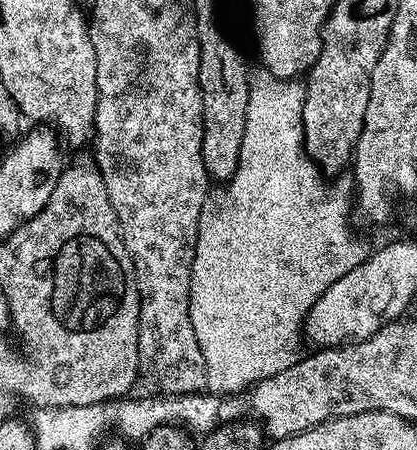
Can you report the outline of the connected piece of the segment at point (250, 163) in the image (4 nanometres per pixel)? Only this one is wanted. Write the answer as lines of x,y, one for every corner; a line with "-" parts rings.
261,73
249,84
249,104
245,118
243,145
239,153
239,162
232,177
224,184
225,192
217,200
206,202
201,210
201,220
197,226
197,244
193,254
191,269
191,289
189,290
189,312
191,313
191,329
195,329
195,341
199,341
199,349
203,349
205,362
205,385
212,394
222,397
233,397
245,393
253,384
271,377
275,373
283,373
283,369
291,369
299,358
301,343
303,344
303,328
309,315
311,305
319,301
319,297
343,273
351,273
364,259
368,259
371,251
365,248
365,243
353,232
353,223
349,220
351,204
355,199
355,188
352,178
337,177
328,187
326,176
320,167
309,158
305,151
305,134
303,133
303,105
305,104
305,89
297,79
279,79
275,75

